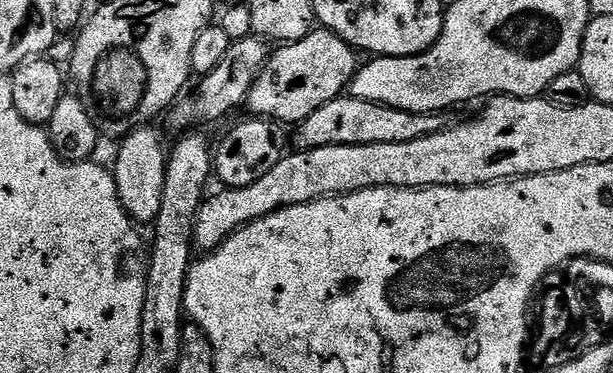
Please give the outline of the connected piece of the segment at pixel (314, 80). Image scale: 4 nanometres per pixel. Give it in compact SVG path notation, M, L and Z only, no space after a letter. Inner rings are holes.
M314 30L302 40L278 49L278 52L276 49L270 55L265 69L251 86L247 108L253 111L250 113L254 117L280 122L282 125L300 125L313 111L340 97L352 85L353 75L359 67L358 53L334 32Z

